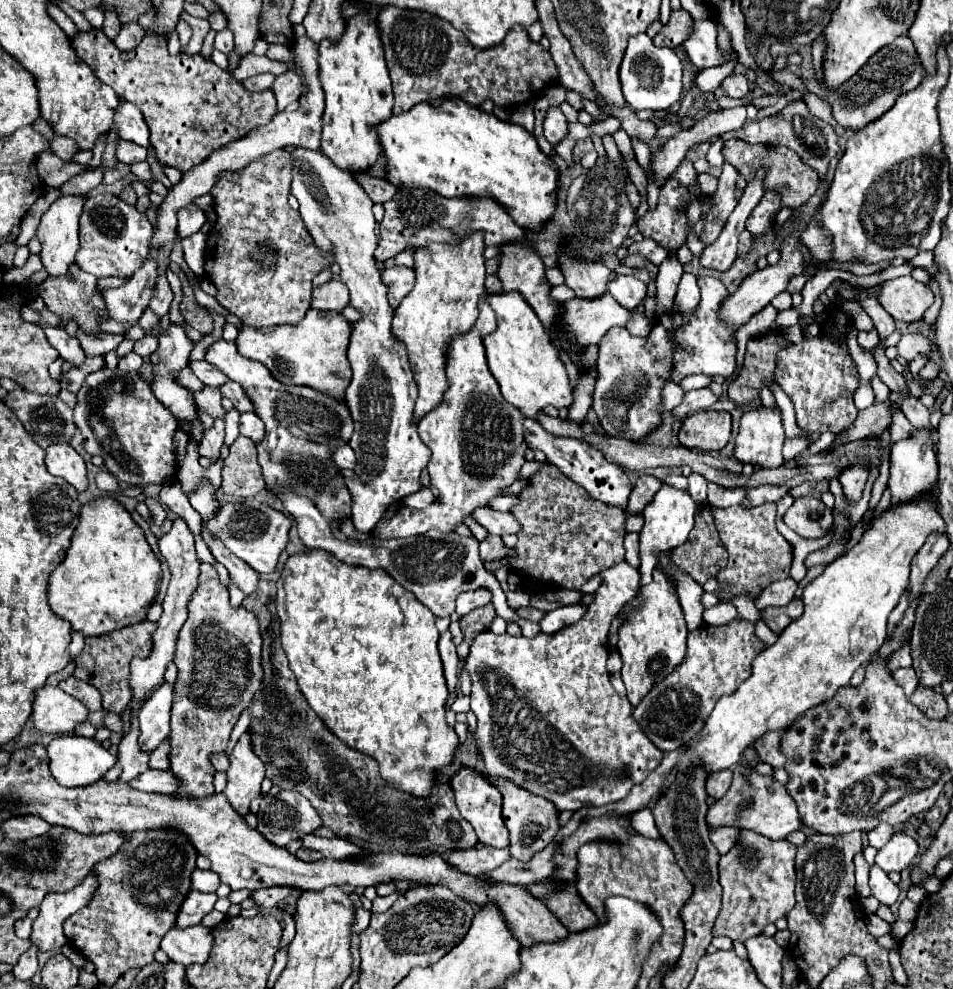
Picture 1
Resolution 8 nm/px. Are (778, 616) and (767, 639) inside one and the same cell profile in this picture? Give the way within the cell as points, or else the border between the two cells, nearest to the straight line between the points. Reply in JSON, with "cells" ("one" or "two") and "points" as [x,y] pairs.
{"cells":"two","points":[[761,618],[765,621],[765,624],[772,631],[774,631],[774,633],[779,634]]}

